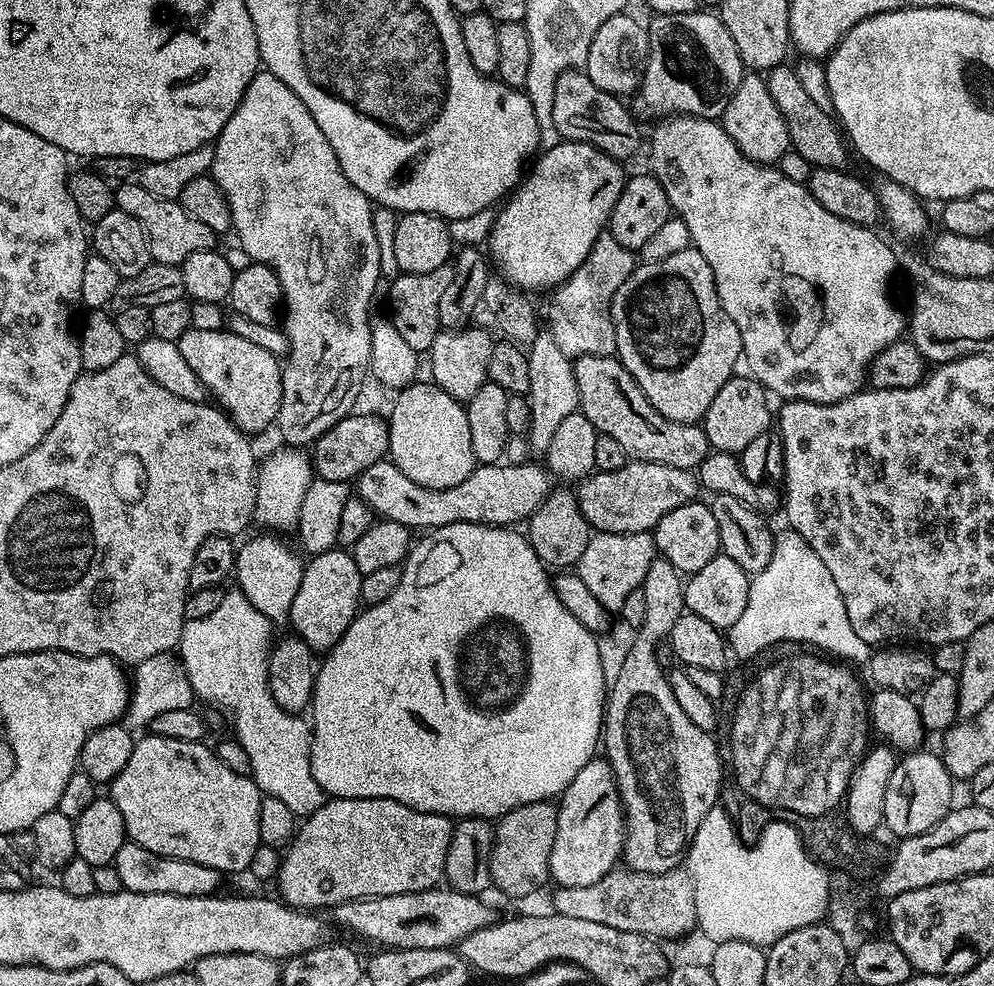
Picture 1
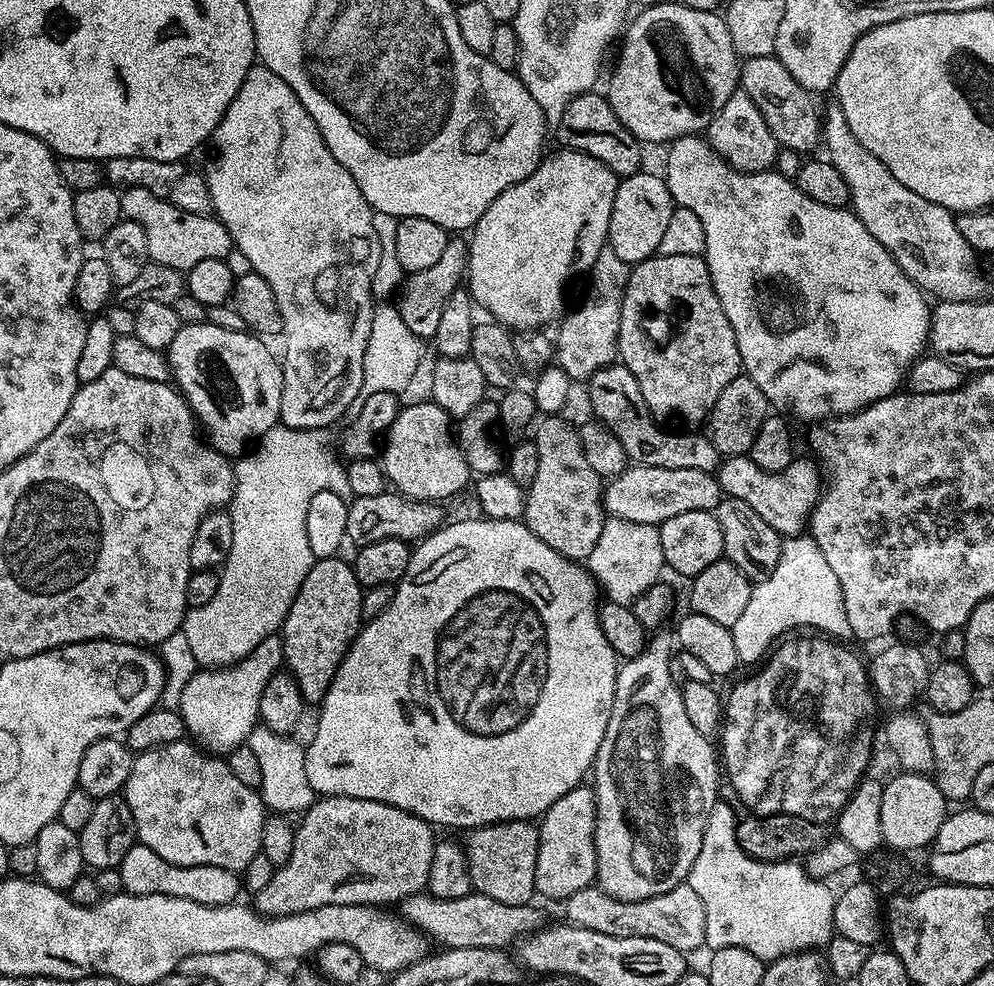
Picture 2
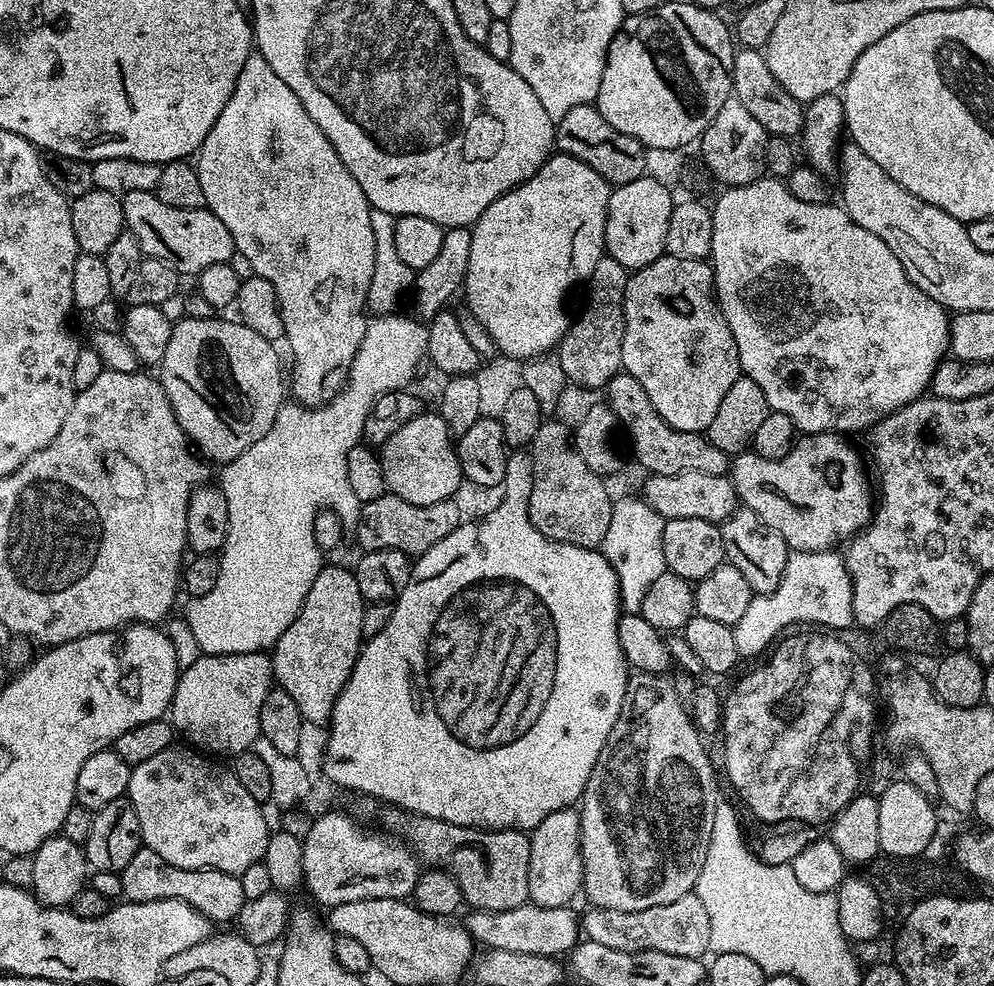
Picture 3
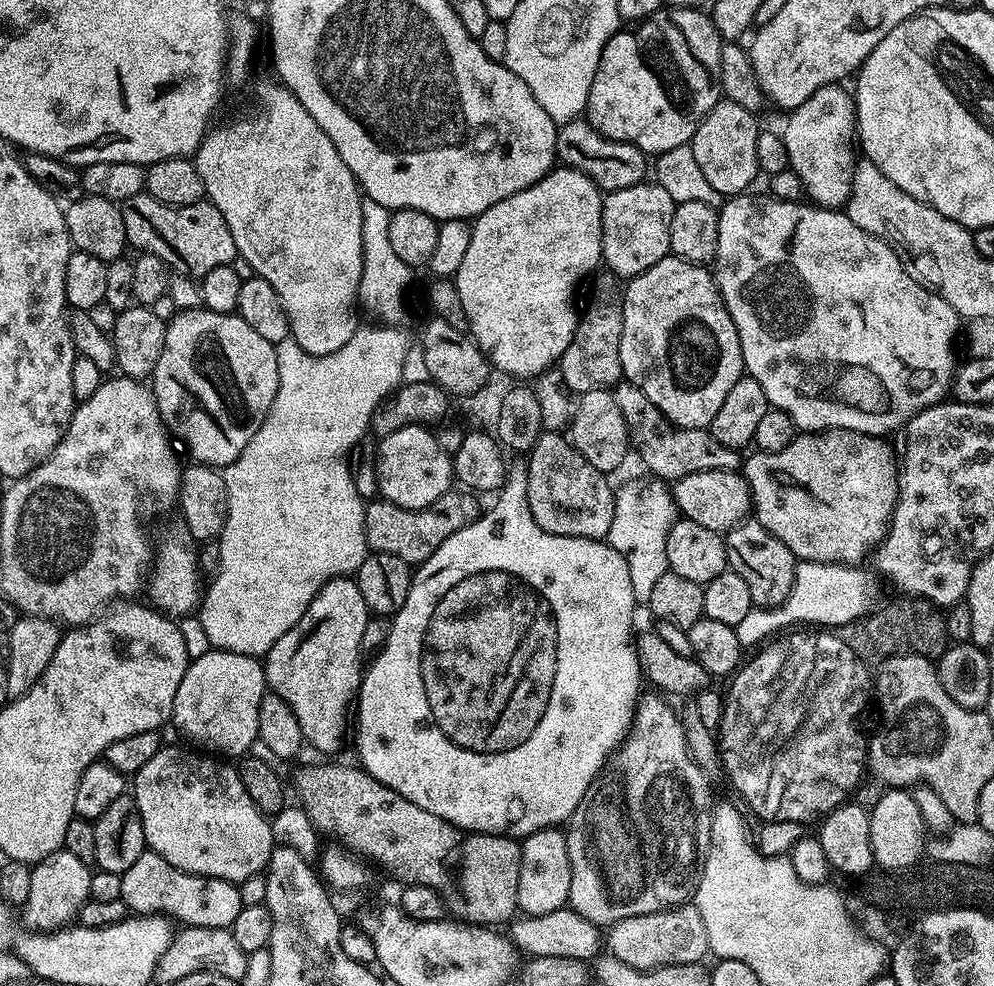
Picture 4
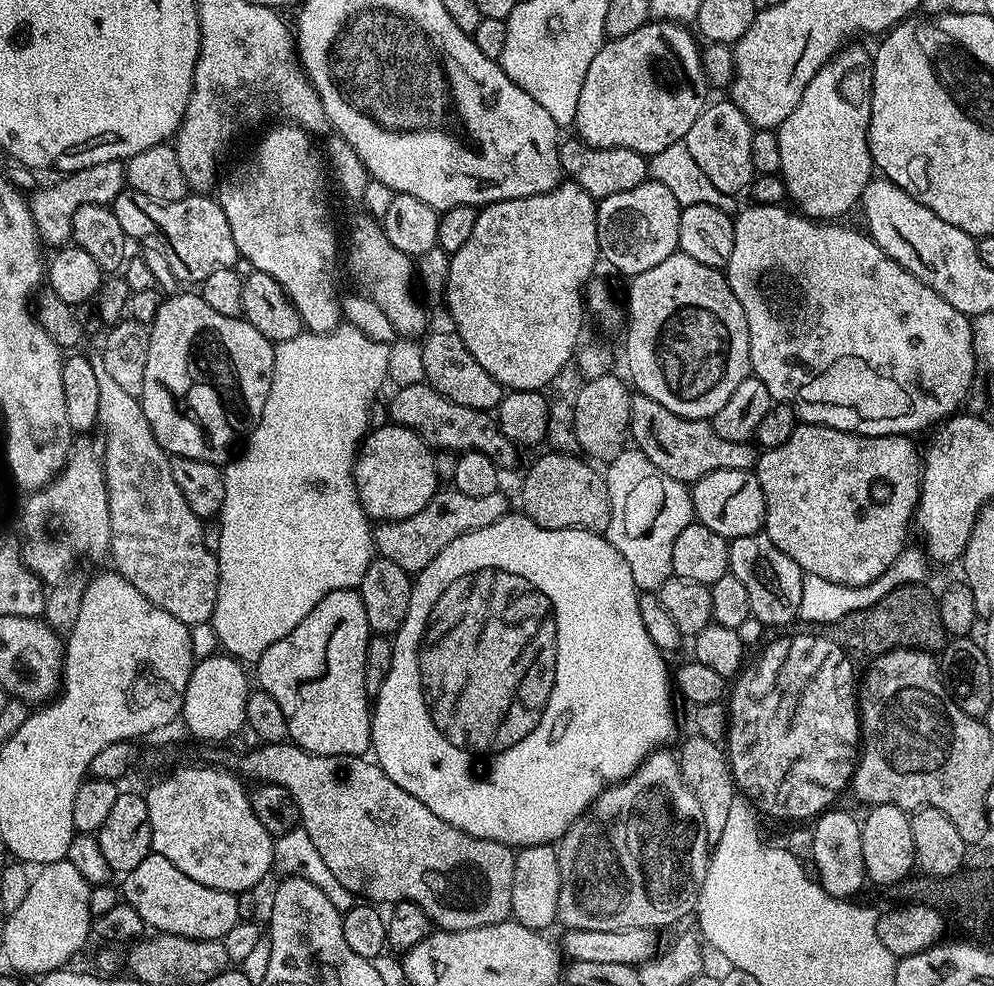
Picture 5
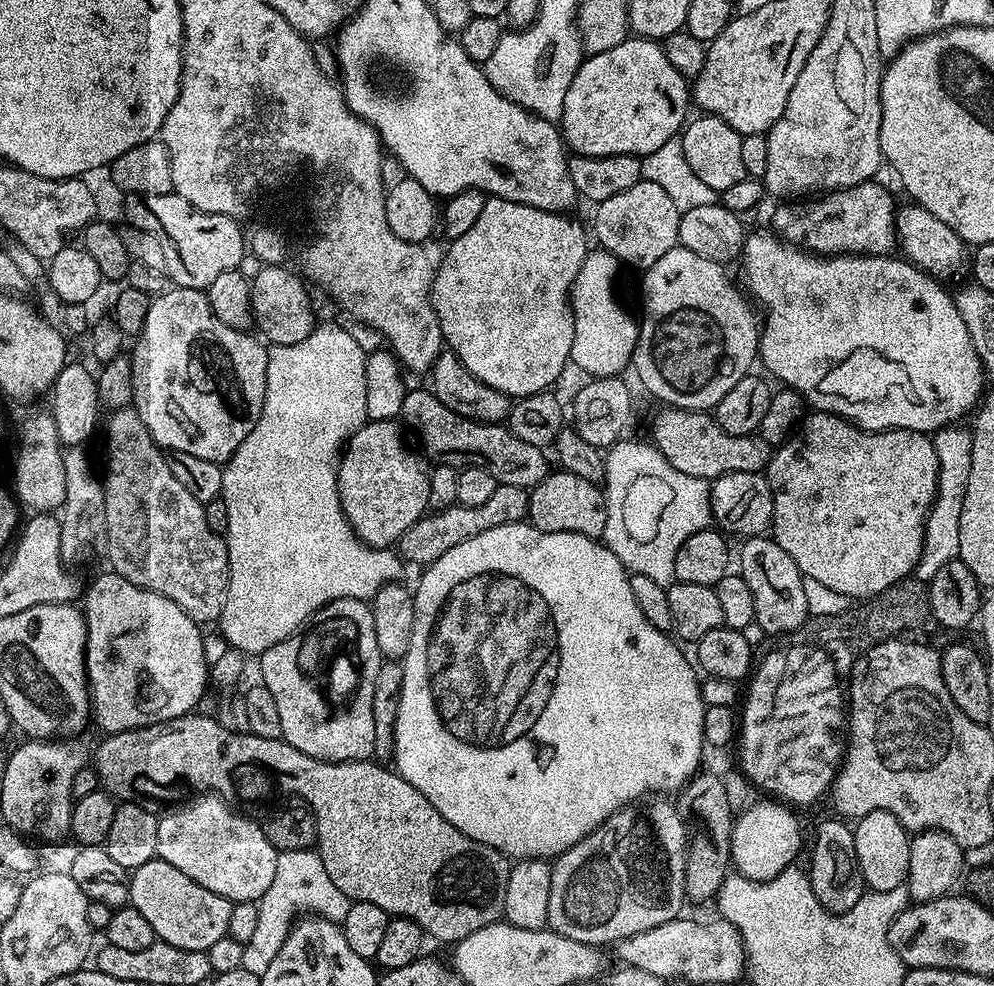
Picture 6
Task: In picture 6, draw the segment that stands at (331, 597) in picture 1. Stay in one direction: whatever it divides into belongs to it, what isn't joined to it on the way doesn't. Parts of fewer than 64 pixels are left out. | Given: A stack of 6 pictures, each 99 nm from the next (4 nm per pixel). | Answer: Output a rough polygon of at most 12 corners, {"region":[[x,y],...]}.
{"region":[[342,598],[263,649],[282,738],[375,753],[372,609]]}

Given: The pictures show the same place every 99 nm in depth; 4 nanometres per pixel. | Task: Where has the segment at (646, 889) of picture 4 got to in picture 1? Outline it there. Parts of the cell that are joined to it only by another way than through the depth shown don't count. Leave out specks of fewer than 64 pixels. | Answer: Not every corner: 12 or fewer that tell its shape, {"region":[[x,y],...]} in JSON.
{"region":[[663,558],[606,692],[602,752],[633,872],[681,867],[720,752],[655,651],[686,611]]}

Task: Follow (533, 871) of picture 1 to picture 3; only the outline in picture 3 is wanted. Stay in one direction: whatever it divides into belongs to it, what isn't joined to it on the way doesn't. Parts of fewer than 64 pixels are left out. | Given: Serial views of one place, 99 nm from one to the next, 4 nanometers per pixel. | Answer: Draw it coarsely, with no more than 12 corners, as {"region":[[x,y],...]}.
{"region":[[385,809],[383,827],[449,872],[469,909],[529,903],[527,831]]}

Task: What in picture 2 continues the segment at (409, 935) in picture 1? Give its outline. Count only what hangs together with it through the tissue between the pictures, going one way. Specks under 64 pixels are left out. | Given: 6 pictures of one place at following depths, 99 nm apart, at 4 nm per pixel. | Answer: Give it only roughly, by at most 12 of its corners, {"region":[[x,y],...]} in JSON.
{"region":[[407,896],[399,915],[444,948],[498,948],[541,927],[531,903]]}

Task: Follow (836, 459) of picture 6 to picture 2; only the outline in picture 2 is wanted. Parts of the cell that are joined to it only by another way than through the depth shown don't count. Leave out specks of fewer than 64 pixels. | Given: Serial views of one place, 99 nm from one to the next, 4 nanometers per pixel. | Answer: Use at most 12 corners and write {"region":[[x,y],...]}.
{"region":[[721,459],[724,496],[742,498],[781,537],[809,527],[822,472],[793,459],[767,472]]}

